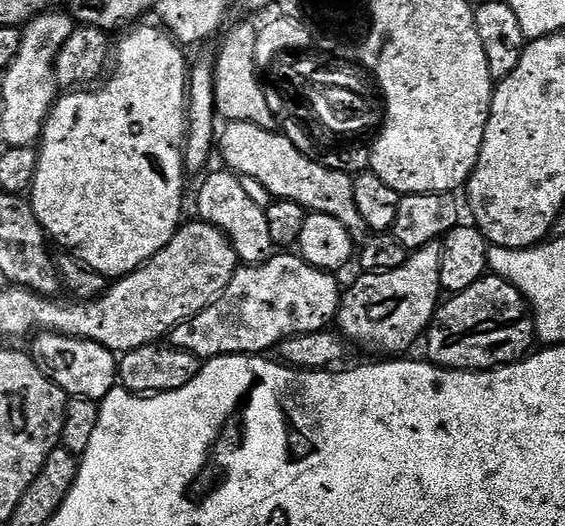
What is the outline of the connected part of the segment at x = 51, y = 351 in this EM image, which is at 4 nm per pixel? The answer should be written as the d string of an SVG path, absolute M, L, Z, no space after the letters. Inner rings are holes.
M43 331L33 336L34 344L28 347L28 354L41 369L67 396L76 399L101 401L106 394L115 390L118 378L118 359L115 352L109 351L91 339L77 339L71 335L60 335L56 331Z

